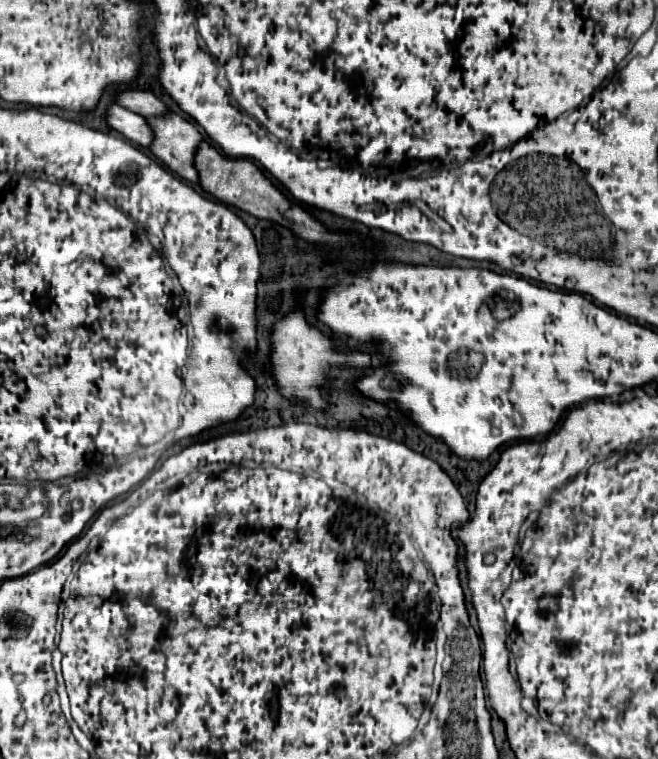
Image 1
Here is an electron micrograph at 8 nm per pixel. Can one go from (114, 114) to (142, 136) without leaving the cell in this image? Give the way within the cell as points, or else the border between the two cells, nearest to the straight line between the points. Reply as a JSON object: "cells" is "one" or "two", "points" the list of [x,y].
{"cells":"one","points":[[128,119]]}

